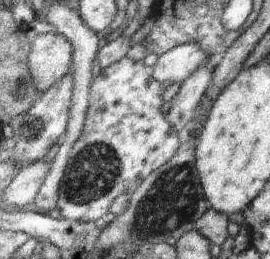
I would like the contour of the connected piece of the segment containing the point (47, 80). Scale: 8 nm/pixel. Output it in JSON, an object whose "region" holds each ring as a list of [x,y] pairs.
{"region":[[[63,34],[36,36],[30,53],[30,68],[39,88],[38,101],[53,84],[68,75],[74,64],[74,45]]]}

